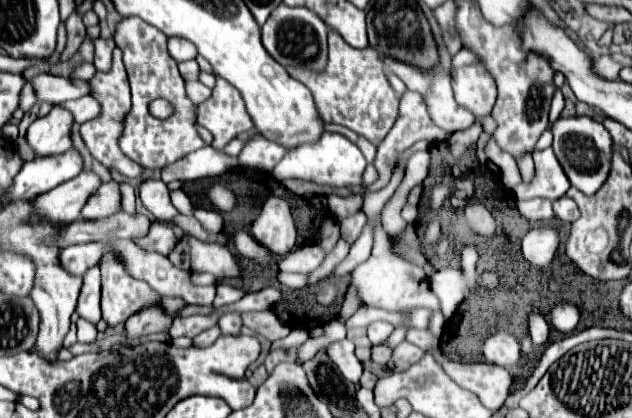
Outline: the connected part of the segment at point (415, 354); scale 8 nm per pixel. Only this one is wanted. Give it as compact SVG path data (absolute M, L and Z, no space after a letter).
M404 341L394 349L392 359L388 363L388 367L392 371L406 371L412 363L416 363L422 357L422 349L416 345L404 345Z

